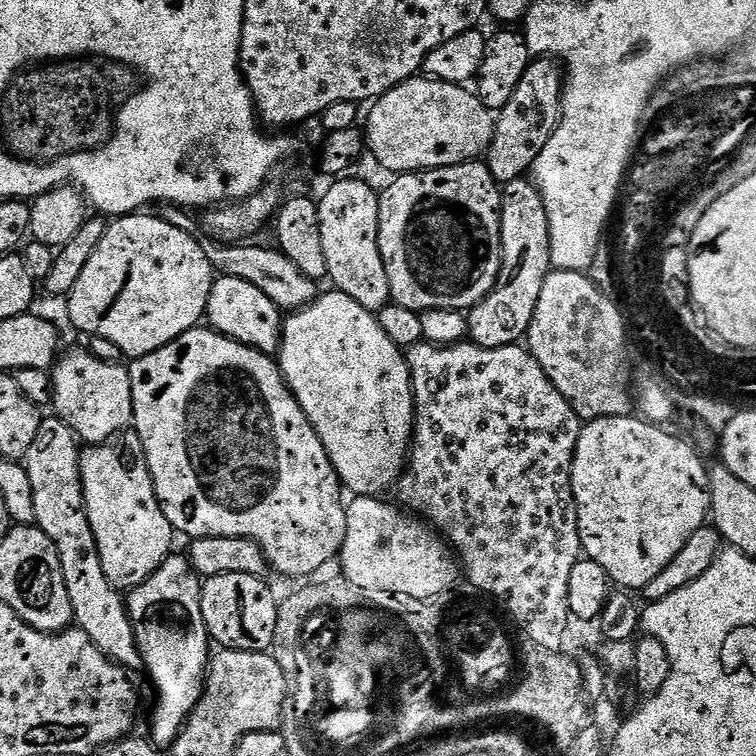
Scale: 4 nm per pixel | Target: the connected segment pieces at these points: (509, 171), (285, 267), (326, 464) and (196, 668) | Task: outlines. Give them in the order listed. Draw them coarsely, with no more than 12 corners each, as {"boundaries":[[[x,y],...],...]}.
{"boundaries":[[[529,63],[499,109],[486,163],[503,186],[531,173],[560,121],[564,72]],[[200,240],[215,273],[258,286],[283,311],[318,295],[279,249]],[[207,326],[135,357],[187,538],[340,555],[346,500],[279,363]],[[169,554],[126,596],[171,749],[204,697],[202,577]]]}

